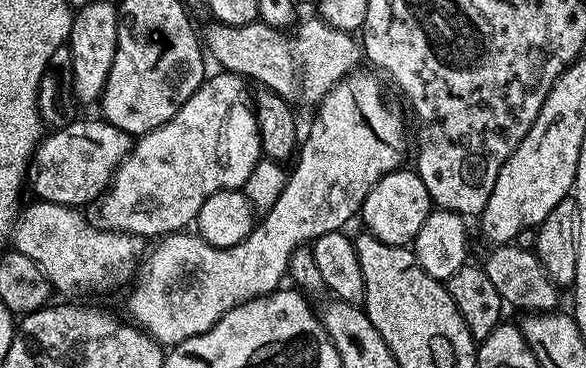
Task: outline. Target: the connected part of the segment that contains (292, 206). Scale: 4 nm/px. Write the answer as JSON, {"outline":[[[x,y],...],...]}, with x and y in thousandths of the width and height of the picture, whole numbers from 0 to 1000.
{"outline":[[[601,190],[544,269],[539,323],[534,326],[526,367],[520,375],[517,367],[515,394],[503,432],[505,454],[491,473],[481,533],[474,533],[474,554],[468,554],[464,573],[432,611],[420,652],[413,652],[404,668],[372,674],[333,633],[302,630],[275,644],[261,666],[268,668],[261,674],[259,693],[258,679],[251,693],[253,726],[247,734],[244,726],[242,753],[230,769],[232,791],[218,832],[225,840],[224,861],[230,883],[244,891],[275,943],[292,946],[311,924],[338,913],[357,897],[387,842],[398,842],[427,810],[447,810],[452,799],[462,799],[483,769],[478,764],[486,764],[491,709],[502,674],[531,660],[556,630],[587,625],[592,603],[613,584],[614,563],[638,500],[645,500],[645,489],[655,476],[691,448],[689,416],[696,408],[696,386],[689,378],[689,332],[655,280],[655,245],[648,236],[647,217],[633,201],[637,193],[628,190]]]}

